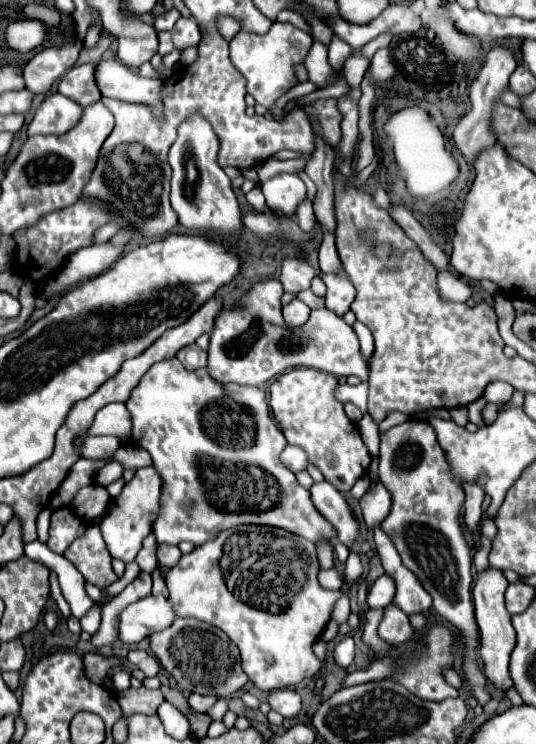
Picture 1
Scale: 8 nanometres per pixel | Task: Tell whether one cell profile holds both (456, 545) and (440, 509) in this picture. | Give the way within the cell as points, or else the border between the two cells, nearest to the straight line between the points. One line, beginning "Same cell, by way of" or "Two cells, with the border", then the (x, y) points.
Same cell, by way of (449, 525)

